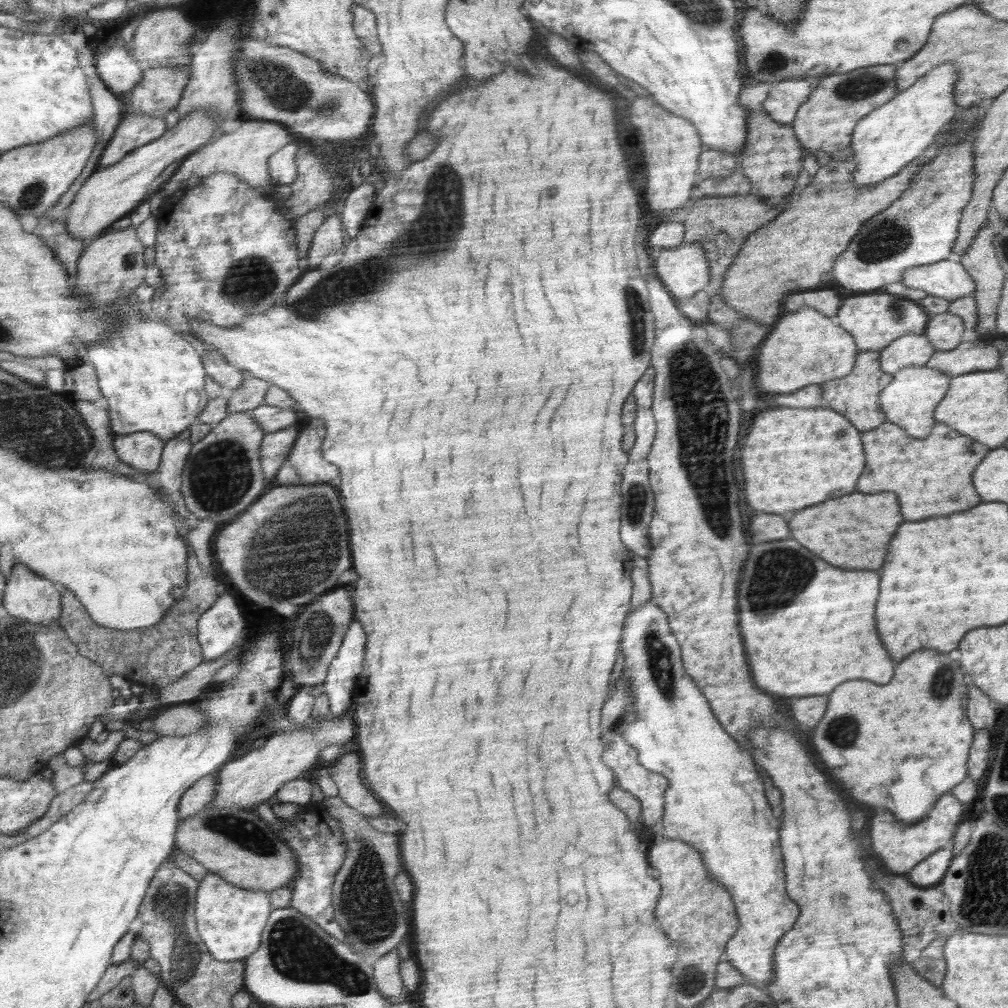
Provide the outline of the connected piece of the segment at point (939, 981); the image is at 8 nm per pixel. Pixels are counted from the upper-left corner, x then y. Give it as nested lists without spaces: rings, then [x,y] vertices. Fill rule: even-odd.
[[[945,936],[935,938],[921,950],[918,962],[913,964],[916,975],[924,977],[936,986],[942,986],[947,974],[946,956],[943,954],[946,942]]]

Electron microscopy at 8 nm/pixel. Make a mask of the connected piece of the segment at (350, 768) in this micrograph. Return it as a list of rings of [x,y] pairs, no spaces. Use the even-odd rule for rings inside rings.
[[[344,753],[327,767],[331,779],[338,788],[337,799],[368,818],[384,815],[382,804],[362,784],[360,770],[362,770],[363,762],[360,762],[356,753]]]

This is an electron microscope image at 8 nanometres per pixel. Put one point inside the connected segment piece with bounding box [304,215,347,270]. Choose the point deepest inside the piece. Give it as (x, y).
(330, 237)

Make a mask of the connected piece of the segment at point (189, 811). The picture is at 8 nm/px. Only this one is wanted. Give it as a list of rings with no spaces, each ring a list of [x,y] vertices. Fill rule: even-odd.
[[[212,772],[192,784],[180,797],[180,804],[178,804],[180,820],[190,819],[200,810],[210,807],[216,794],[216,786],[218,786],[217,772]]]

